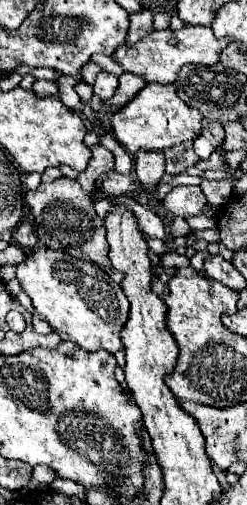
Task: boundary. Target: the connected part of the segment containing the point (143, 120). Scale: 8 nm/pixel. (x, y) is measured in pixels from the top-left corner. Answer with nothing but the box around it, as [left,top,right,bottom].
[112,82,202,154]

